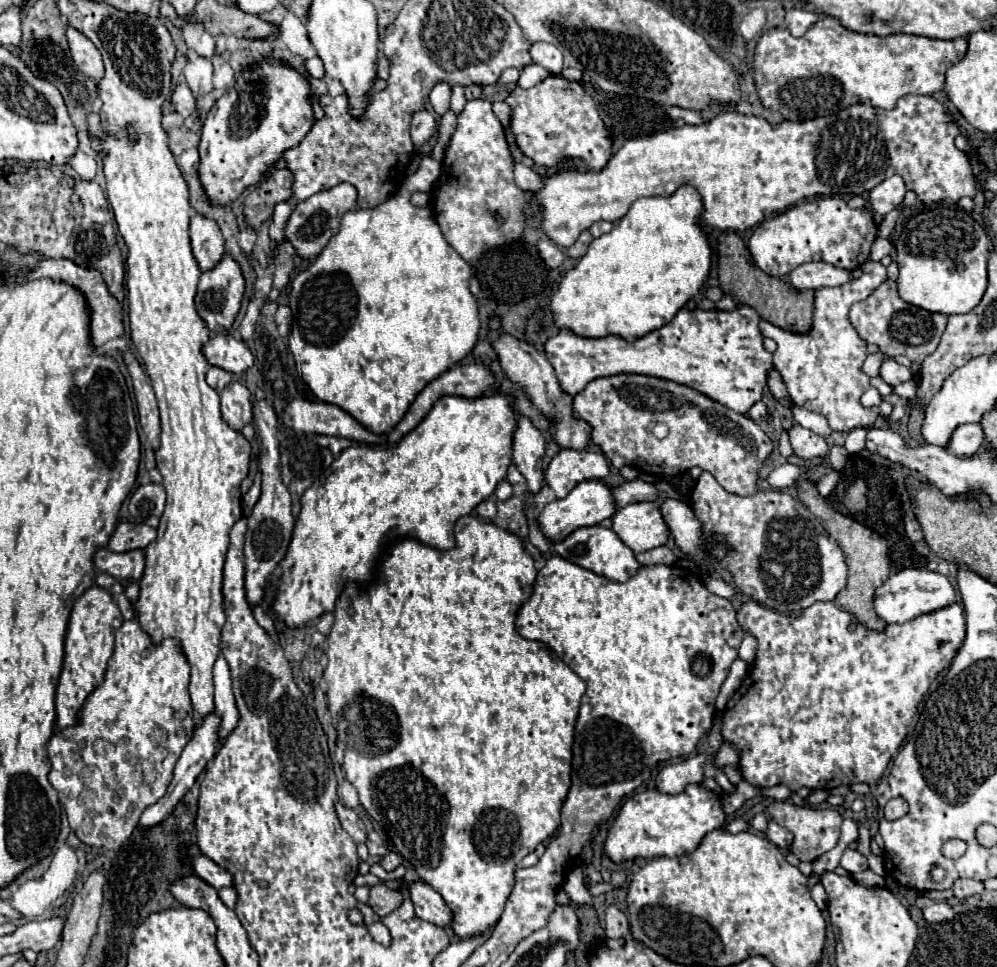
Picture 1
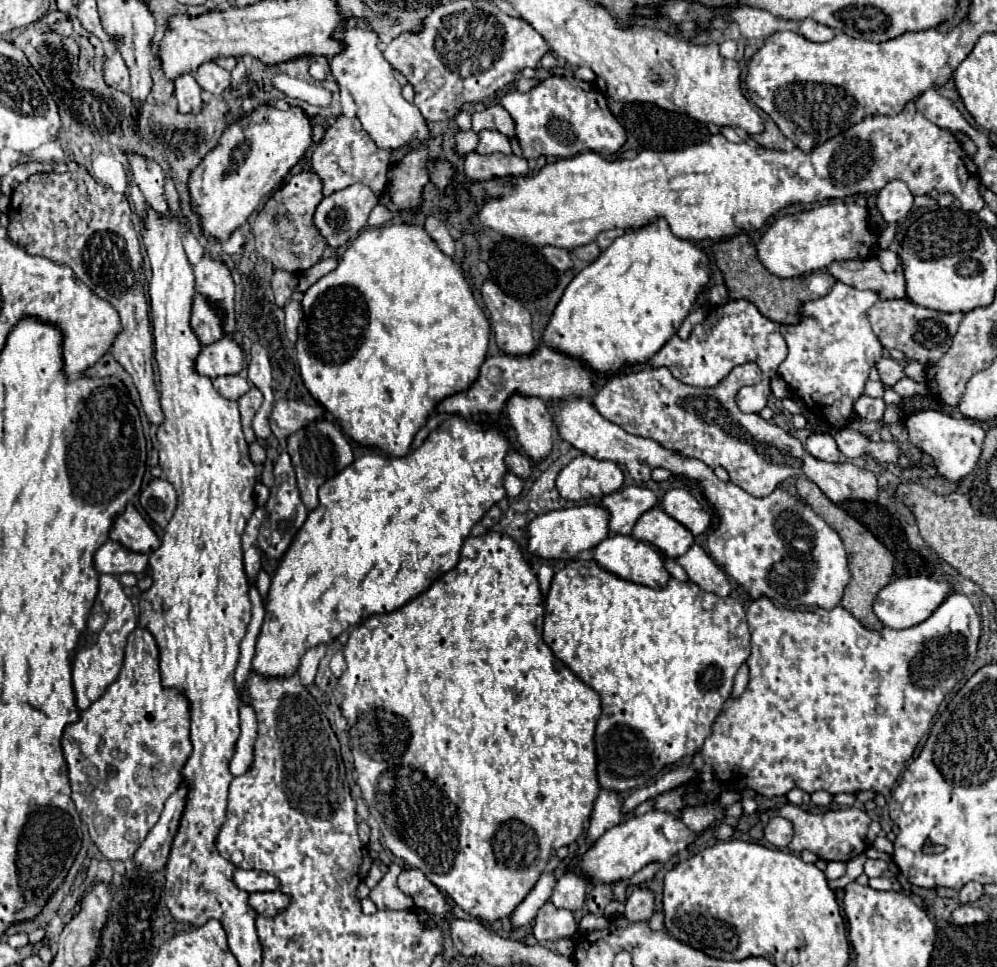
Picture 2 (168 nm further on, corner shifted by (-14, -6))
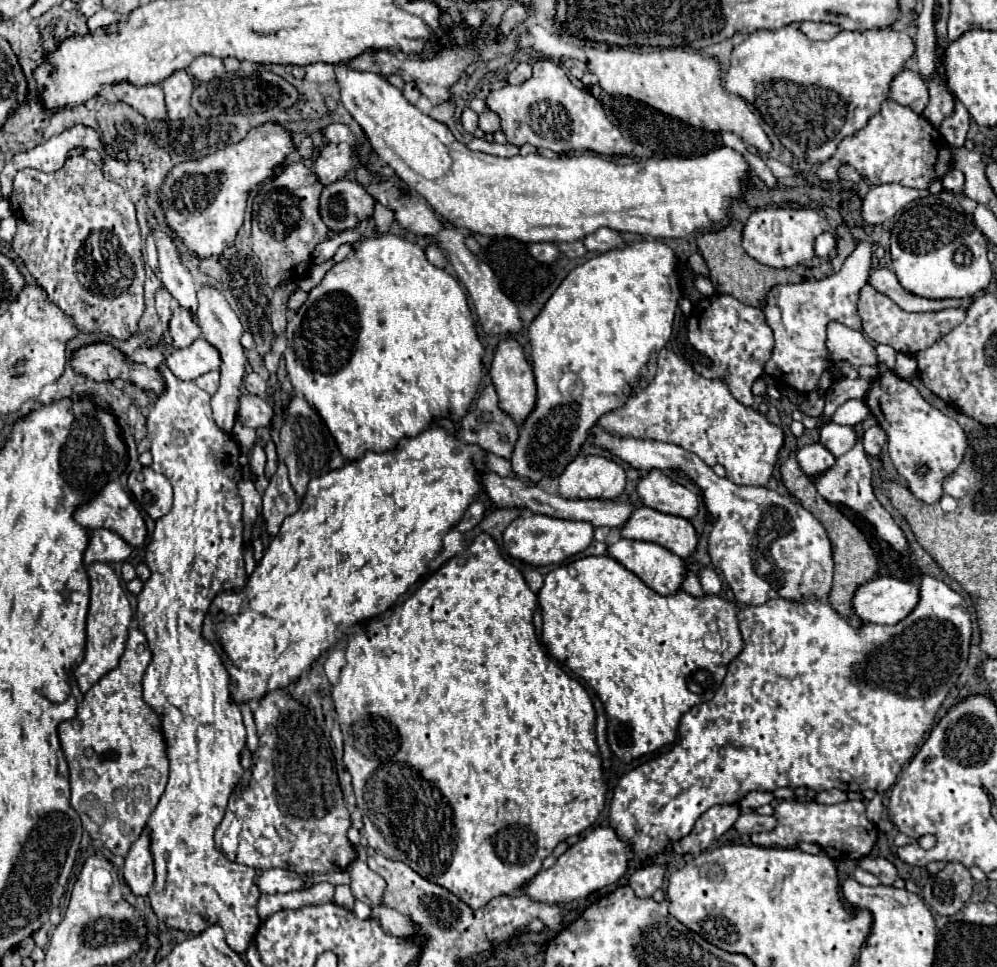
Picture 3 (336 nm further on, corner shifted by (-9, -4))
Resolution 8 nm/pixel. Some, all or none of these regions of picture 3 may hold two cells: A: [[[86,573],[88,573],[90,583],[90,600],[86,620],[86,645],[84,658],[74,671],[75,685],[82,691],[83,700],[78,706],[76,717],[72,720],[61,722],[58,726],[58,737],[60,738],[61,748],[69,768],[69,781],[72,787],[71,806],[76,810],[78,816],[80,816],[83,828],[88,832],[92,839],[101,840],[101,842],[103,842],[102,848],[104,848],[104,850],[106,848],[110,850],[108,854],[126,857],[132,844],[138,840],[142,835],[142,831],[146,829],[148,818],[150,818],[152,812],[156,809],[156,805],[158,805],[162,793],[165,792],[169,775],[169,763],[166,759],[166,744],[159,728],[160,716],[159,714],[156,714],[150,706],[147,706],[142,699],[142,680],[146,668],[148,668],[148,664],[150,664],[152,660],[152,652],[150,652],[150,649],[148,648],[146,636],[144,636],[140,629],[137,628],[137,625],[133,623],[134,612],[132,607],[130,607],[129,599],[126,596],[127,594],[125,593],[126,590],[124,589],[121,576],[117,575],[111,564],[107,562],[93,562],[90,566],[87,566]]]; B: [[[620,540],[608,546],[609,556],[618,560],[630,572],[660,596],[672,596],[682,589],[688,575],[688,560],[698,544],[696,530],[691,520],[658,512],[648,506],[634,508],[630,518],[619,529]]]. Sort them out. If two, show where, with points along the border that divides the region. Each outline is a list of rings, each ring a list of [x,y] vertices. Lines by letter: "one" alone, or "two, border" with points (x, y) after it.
A: two, border (132, 622), (128, 627), (125, 646), (117, 664), (83, 693)
B: two, border (622, 538), (653, 541), (686, 559)

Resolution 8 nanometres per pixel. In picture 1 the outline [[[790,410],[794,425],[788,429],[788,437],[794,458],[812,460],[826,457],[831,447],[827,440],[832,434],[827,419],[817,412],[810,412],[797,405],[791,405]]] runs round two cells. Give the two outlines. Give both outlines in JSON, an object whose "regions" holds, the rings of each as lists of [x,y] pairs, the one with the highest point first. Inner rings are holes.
{"regions":[[[[791,405],[790,410],[794,423],[807,428],[807,430],[811,430],[811,432],[815,432],[815,434],[822,436],[826,440],[829,439],[832,430],[827,423],[827,419],[821,416],[821,414],[810,412],[806,408],[801,408],[801,406],[797,405]]],[[[794,423],[792,428],[788,429],[788,433],[795,459],[812,460],[824,458],[829,454],[831,446],[828,445],[825,438],[815,434],[815,432]]]]}

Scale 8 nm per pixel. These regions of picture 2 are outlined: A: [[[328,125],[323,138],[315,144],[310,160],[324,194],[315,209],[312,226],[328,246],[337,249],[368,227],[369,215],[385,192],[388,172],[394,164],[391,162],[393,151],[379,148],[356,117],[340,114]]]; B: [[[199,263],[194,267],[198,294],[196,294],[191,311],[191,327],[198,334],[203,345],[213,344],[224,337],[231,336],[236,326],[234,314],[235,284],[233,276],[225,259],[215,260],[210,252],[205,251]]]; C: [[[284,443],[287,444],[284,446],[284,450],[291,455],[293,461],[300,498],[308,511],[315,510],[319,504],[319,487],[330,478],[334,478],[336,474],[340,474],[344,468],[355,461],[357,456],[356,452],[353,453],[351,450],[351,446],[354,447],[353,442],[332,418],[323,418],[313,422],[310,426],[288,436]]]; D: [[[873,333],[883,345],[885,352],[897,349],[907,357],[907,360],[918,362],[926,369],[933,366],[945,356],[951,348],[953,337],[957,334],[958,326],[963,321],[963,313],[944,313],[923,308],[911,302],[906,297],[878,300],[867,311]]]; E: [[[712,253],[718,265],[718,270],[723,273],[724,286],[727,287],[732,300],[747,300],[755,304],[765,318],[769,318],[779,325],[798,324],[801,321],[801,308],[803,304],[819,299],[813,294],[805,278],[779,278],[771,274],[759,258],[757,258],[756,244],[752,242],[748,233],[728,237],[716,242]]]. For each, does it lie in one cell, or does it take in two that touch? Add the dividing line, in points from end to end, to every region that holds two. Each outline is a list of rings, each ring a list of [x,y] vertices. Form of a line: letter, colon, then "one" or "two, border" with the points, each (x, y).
A: two, border (324, 197), (355, 182), (363, 183), (378, 197)
B: two, border (198, 293), (208, 297), (225, 313), (224, 334)
C: one
D: one
E: one

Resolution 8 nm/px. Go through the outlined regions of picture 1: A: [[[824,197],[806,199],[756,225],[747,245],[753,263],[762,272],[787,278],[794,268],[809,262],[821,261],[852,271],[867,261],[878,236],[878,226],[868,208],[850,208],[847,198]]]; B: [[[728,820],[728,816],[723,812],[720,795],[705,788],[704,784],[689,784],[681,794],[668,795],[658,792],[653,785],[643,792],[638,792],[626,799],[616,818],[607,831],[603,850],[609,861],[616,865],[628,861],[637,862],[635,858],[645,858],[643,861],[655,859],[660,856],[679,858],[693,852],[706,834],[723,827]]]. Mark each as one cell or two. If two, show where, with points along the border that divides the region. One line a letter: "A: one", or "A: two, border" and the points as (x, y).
A: one
B: one

